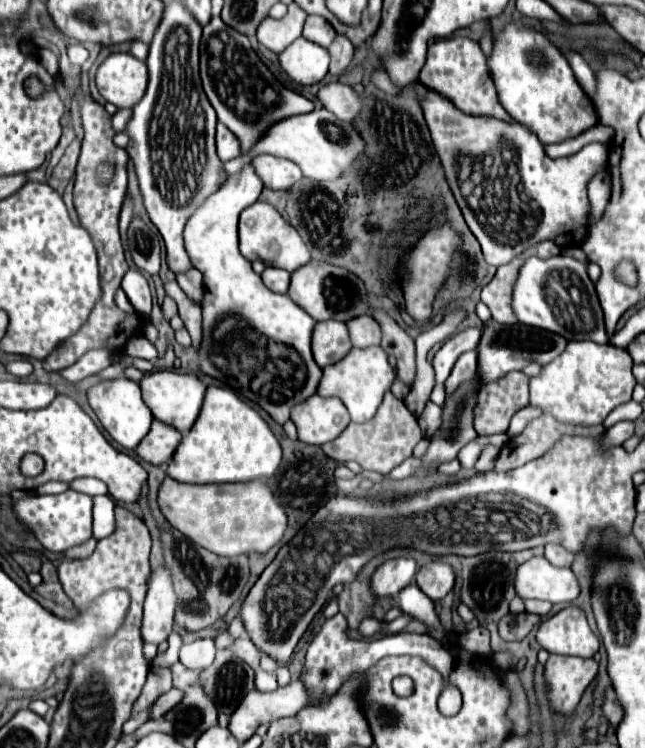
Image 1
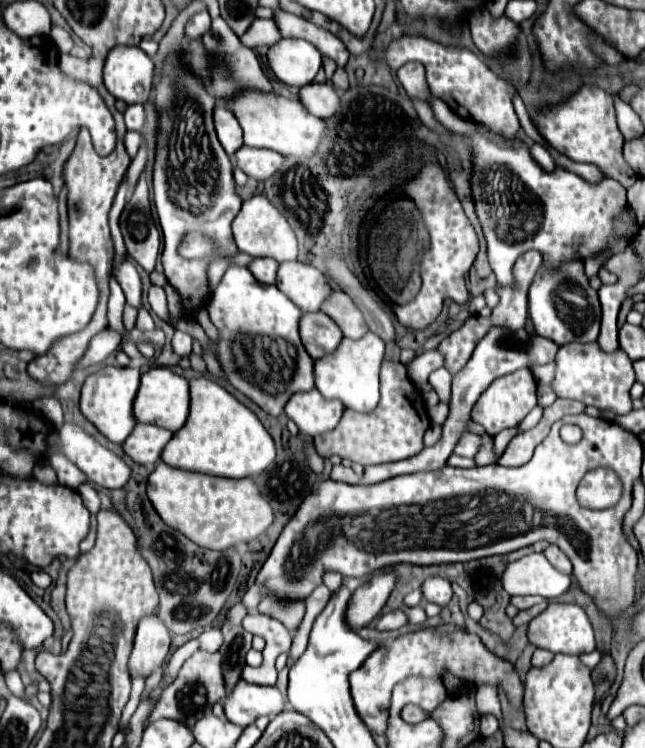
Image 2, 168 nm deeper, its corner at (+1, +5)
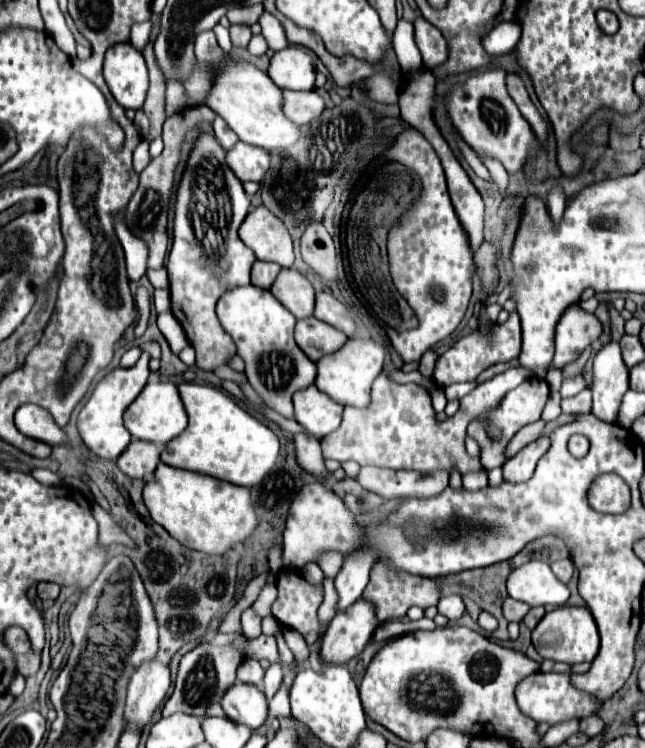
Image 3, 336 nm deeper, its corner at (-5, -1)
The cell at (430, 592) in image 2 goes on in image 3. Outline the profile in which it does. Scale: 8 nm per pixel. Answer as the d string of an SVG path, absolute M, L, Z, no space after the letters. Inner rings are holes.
M443 596L437 604L439 614L447 616L449 620L459 620L465 612L465 604L461 600L461 596Z

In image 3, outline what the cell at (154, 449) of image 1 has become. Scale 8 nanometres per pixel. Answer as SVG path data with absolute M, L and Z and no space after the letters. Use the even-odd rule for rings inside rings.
M133 440L127 450L117 458L117 466L119 470L129 476L129 478L151 478L151 474L155 472L159 460L159 446L151 444L151 442L141 442L141 440Z

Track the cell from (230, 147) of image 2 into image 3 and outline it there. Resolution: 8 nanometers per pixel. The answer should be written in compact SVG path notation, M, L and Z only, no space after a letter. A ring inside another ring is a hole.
M215 118L215 122L213 122L213 130L215 130L215 138L219 140L219 144L225 148L225 150L231 150L233 146L235 146L235 142L239 140L237 136L235 136L235 132L225 124L225 120L223 118Z

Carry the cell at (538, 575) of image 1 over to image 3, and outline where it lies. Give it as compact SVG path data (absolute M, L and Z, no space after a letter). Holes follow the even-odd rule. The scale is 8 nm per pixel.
M531 560L515 568L507 580L507 592L529 606L563 606L569 598L569 588L541 560Z

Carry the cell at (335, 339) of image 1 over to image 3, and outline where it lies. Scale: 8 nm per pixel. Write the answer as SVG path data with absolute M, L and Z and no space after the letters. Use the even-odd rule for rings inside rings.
M311 316L297 322L295 342L313 362L317 362L321 356L339 350L347 342L347 336L337 328Z

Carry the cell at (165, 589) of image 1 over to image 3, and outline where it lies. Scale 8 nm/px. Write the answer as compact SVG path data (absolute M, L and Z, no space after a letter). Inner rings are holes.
M157 660L137 668L129 680L125 702L125 726L137 726L139 732L151 724L157 706L169 690L169 668Z

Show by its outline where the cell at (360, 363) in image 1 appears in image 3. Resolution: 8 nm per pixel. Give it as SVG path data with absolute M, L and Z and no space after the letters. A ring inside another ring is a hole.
M347 340L339 352L333 352L331 356L323 356L323 360L317 362L317 380L315 386L329 394L335 402L343 406L357 406L363 408L371 400L371 384L381 374L385 362L385 348L373 340Z

